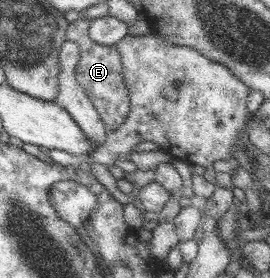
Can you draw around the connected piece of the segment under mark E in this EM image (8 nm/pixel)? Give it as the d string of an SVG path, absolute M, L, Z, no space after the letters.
M87 35L74 37L78 45L78 62L76 62L76 83L82 87L84 95L92 103L94 111L98 113L107 130L116 129L128 113L128 92L122 78L120 56L114 44L105 46L90 41Z

